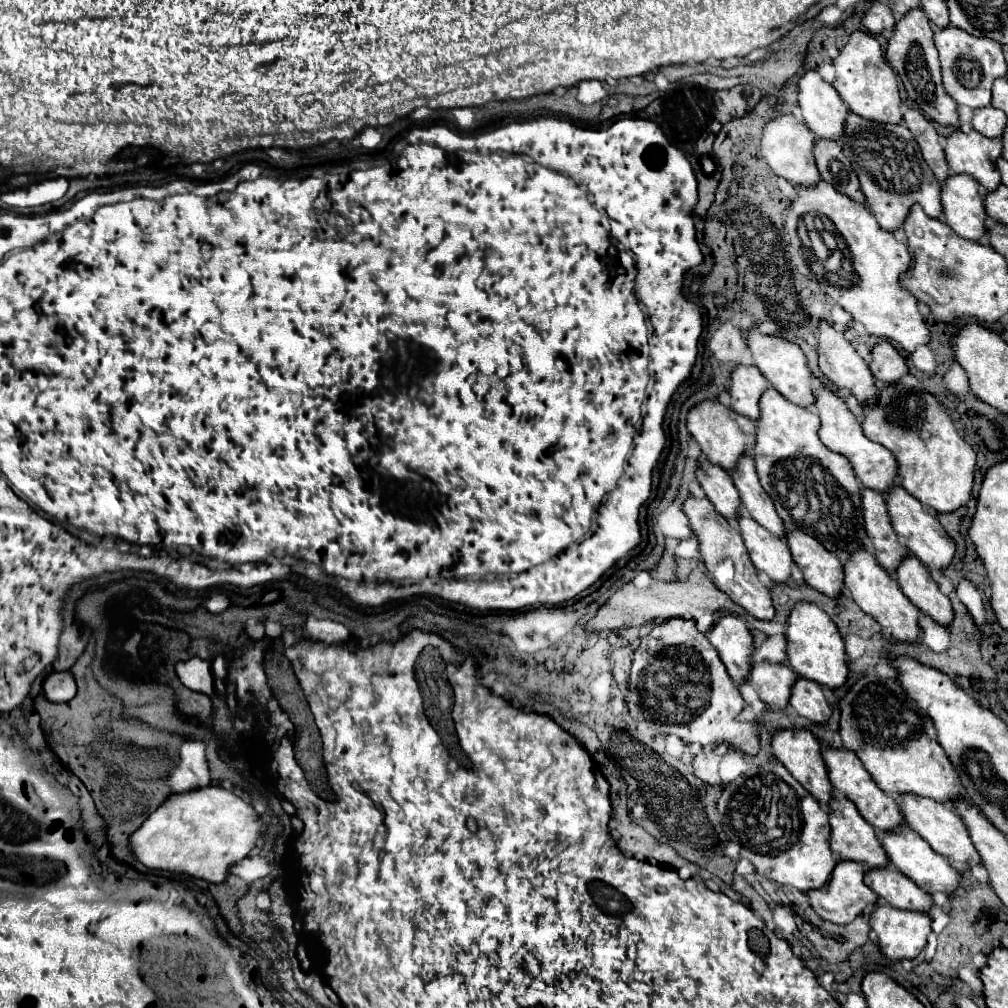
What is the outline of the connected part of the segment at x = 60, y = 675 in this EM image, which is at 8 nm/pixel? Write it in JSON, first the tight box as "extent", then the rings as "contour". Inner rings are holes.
{"extent":[42,671,76,703],"contour":[[[58,671],[46,677],[42,689],[50,701],[66,703],[76,695],[76,679],[70,671]]]}

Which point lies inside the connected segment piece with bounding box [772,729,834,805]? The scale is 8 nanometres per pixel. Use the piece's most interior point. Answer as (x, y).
(798, 750)

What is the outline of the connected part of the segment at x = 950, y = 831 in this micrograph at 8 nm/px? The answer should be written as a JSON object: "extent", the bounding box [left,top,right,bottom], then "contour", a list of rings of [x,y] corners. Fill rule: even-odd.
{"extent":[900,795,982,863],"contour":[[[902,795],[900,799],[900,809],[902,809],[902,815],[904,815],[904,821],[910,825],[910,829],[914,829],[922,839],[926,839],[930,843],[930,847],[952,859],[952,861],[962,861],[962,863],[982,863],[980,861],[980,855],[978,851],[974,849],[972,845],[972,839],[968,835],[968,829],[962,821],[962,817],[948,809],[946,805],[938,803],[938,801],[932,801],[932,799],[926,799],[926,797],[914,797],[914,795]]]}

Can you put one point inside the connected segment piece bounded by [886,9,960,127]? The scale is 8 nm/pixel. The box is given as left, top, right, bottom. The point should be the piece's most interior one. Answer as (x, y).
(911, 53)

